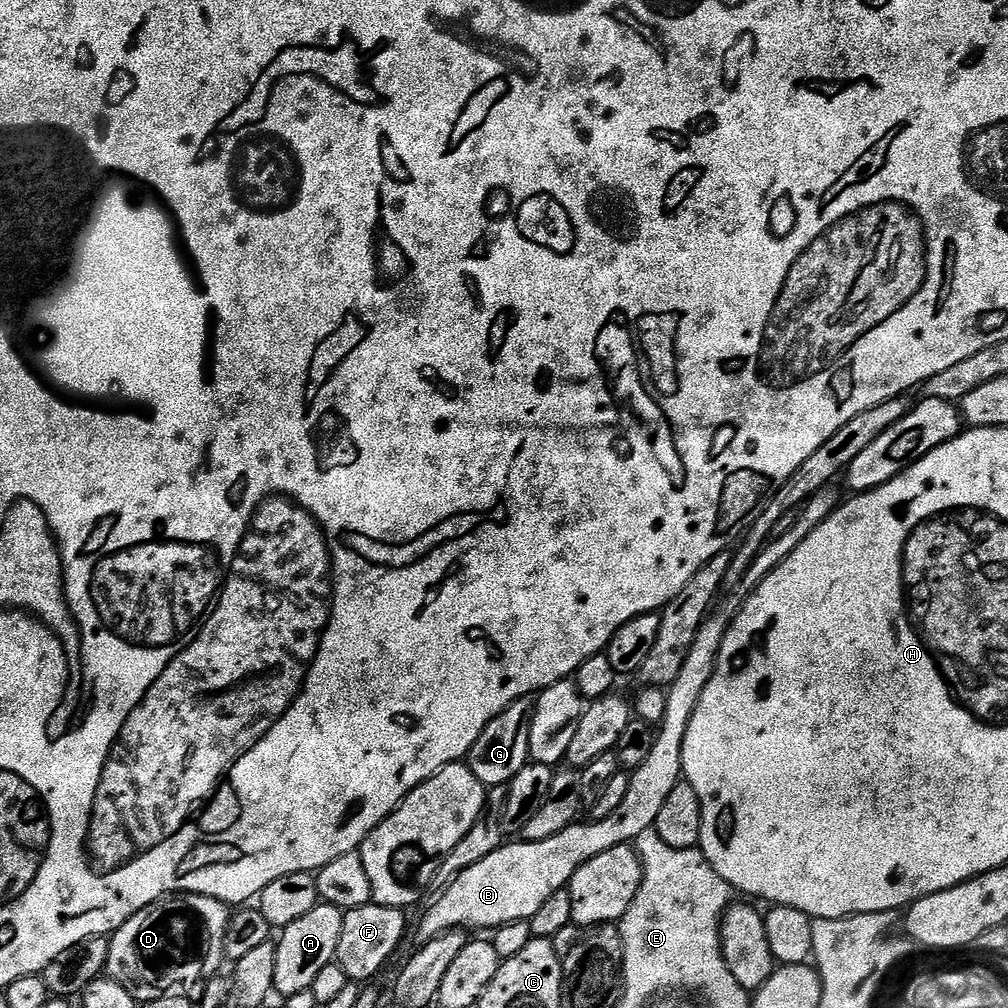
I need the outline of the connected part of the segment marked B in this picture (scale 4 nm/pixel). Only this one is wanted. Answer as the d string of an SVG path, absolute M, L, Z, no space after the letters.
M836 486L818 490L818 494L810 497L807 504L799 509L798 515L791 521L793 524L789 523L783 531L773 535L764 545L764 549L753 558L744 577L737 584L731 585L732 593L728 597L725 595L705 617L678 678L674 678L674 682L666 689L666 714L660 719L654 750L650 750L646 762L642 762L642 766L629 775L626 798L622 798L618 810L601 820L587 822L588 824L574 823L562 830L562 834L554 834L554 838L546 838L542 842L524 840L505 843L494 850L494 854L482 858L482 862L474 862L474 866L462 870L462 874L458 874L458 878L454 878L441 891L444 893L425 910L424 917L416 928L417 941L433 940L455 928L495 930L510 922L529 921L550 899L550 894L558 894L558 890L567 888L580 864L590 862L590 858L598 858L602 850L614 850L614 846L632 844L646 830L656 827L658 813L662 811L666 798L670 798L670 790L674 790L674 786L682 782L682 742L686 738L690 718L694 718L698 698L702 698L702 690L706 690L706 682L710 682L714 666L718 662L726 630L732 625L750 594L754 594L754 590L762 586L764 579L775 568L782 566L782 562L786 562L786 558L790 558L790 554L794 554L798 546L802 546L802 542L806 542L812 531L832 511L840 507L841 503L842 495L840 496Z

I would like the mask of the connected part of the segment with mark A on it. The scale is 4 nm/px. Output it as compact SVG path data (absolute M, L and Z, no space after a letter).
M321 902L316 905L314 910L310 910L310 914L306 914L303 918L298 918L298 922L290 922L290 926L282 929L279 933L280 940L278 936L275 941L278 962L274 962L274 992L277 997L280 995L281 998L287 998L311 989L314 978L318 978L319 972L336 959L338 938L342 938L343 921L344 912L341 909L336 908L333 904Z

